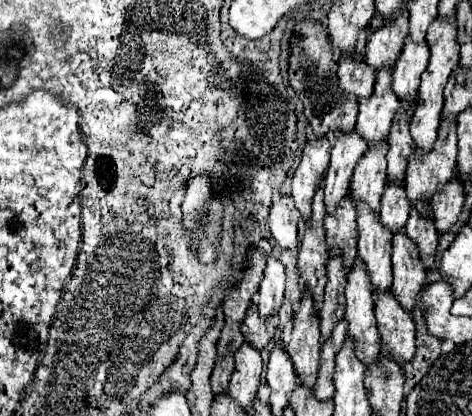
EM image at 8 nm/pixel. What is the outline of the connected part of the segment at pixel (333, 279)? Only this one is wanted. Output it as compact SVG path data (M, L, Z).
M330 252L330 262L326 266L328 270L328 282L324 288L324 306L320 310L320 332L322 342L330 340L334 326L342 320L346 300L344 300L344 288L346 288L346 276L342 276L342 266L338 260L334 260L334 254Z

